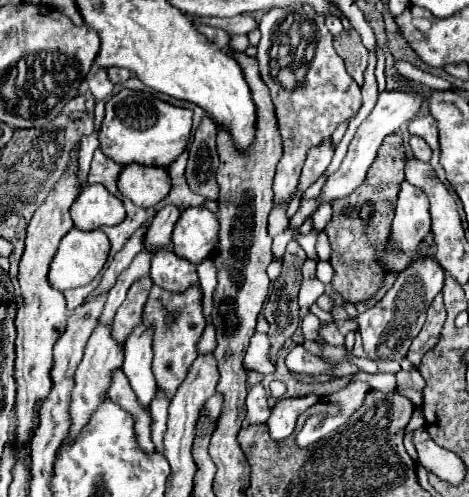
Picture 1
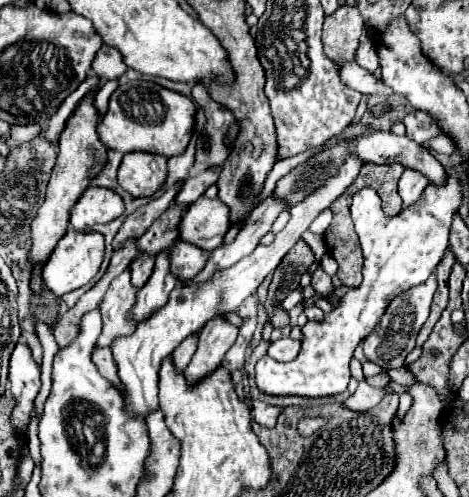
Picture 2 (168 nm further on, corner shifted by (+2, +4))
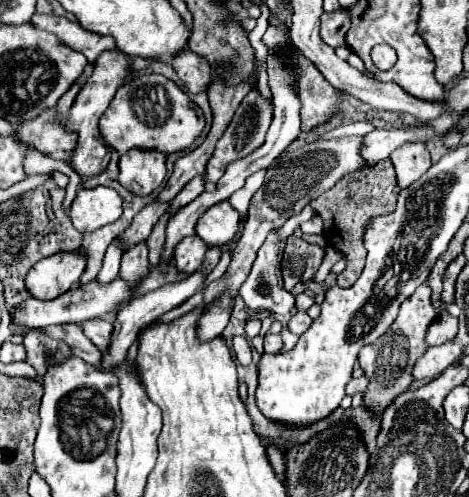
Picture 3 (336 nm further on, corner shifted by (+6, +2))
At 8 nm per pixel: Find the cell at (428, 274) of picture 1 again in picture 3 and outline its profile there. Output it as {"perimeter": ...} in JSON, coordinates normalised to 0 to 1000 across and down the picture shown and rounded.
{"perimeter":[[[900,571],[870,604],[857,608],[853,632],[840,656],[814,680],[806,680],[806,688],[776,696],[768,704],[763,728],[768,728],[768,740],[776,744],[776,757],[785,761],[785,781],[776,789],[776,817],[785,829],[793,829],[797,837],[814,833],[844,805],[844,797],[853,797],[878,777],[883,728],[913,704],[908,664],[930,640],[934,640],[934,628],[925,624],[917,604],[917,575]]]}

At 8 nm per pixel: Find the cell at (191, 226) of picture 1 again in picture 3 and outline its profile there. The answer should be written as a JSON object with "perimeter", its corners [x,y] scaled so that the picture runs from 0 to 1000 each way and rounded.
{"perimeter":[[[478,402],[426,435],[418,451],[418,471],[443,495],[478,495],[507,467],[507,447],[512,431],[490,414],[490,406]]]}

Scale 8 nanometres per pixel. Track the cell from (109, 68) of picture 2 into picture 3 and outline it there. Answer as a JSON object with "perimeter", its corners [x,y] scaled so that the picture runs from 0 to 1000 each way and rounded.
{"perimeter":[[[72,28],[64,36],[64,48],[124,72],[132,89],[175,105],[188,117],[188,125],[200,125],[222,101],[243,97],[243,80],[235,72],[192,68],[166,44],[149,44],[145,36],[119,28]]]}

